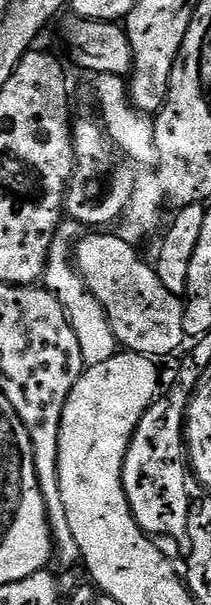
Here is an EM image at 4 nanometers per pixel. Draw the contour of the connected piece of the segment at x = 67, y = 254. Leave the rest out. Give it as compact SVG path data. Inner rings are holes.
M62 219L49 247L43 287L51 294L55 294L59 306L63 306L63 310L71 322L71 330L75 330L75 338L79 340L79 350L83 354L85 367L90 368L99 366L99 362L107 362L107 358L117 355L119 345L111 330L111 322L107 322L107 314L103 310L103 306L99 306L95 294L91 294L91 290L87 290L83 278L77 273L73 263L73 253L77 247L77 241L81 239L82 235L82 225L78 224L76 220Z

